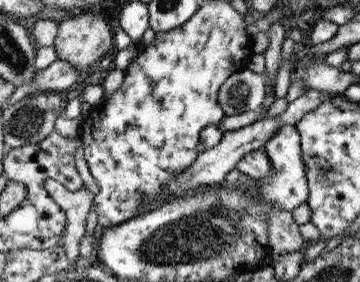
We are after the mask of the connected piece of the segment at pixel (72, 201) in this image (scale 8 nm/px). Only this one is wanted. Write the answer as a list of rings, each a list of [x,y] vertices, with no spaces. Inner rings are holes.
[[[51,178],[44,180],[43,187],[46,194],[65,212],[66,228],[60,244],[71,264],[74,264],[79,254],[79,240],[85,232],[86,214],[93,204],[93,194],[84,187],[70,192]]]

